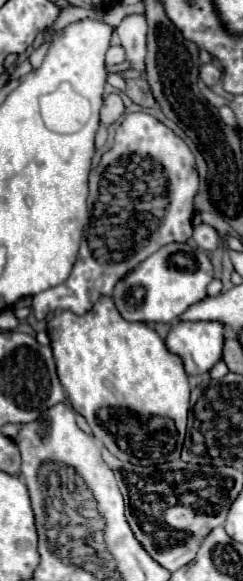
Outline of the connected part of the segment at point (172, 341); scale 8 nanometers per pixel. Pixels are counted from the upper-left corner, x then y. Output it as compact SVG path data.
M176 320L166 336L166 346L182 358L186 374L204 374L222 360L224 324Z

